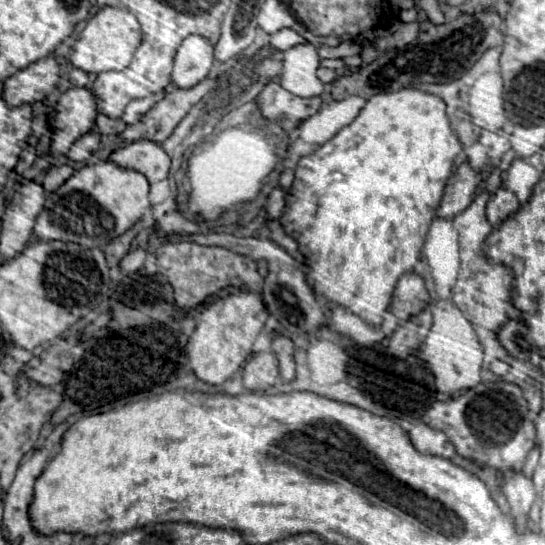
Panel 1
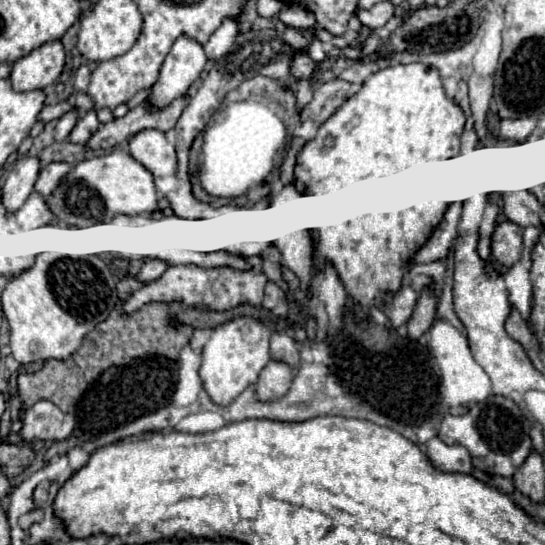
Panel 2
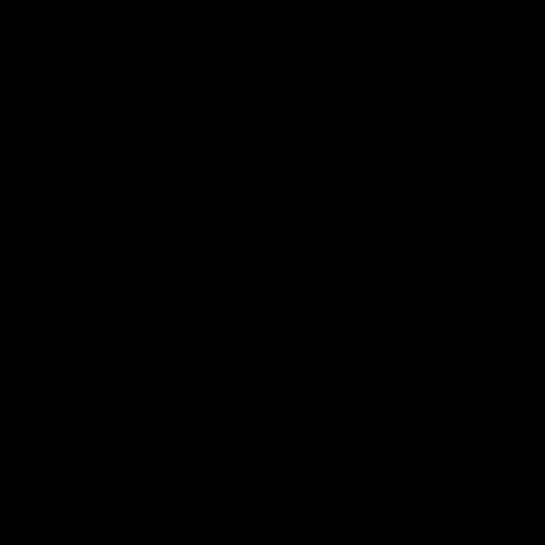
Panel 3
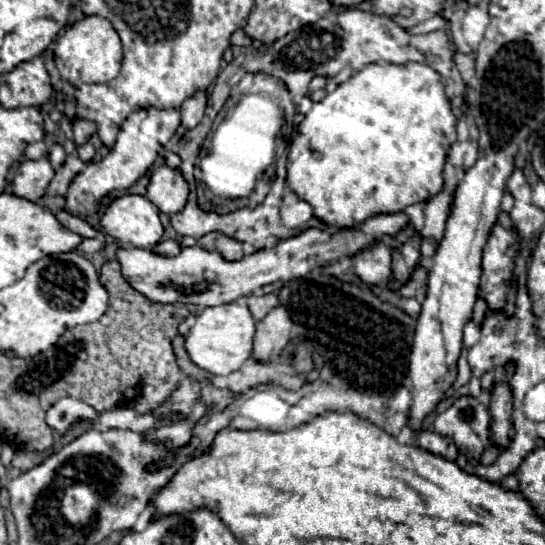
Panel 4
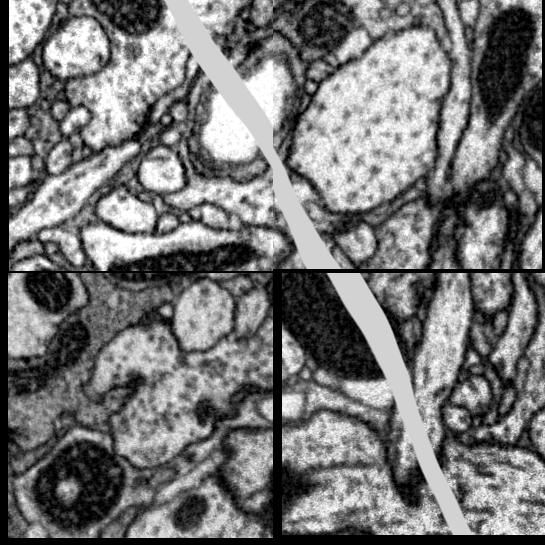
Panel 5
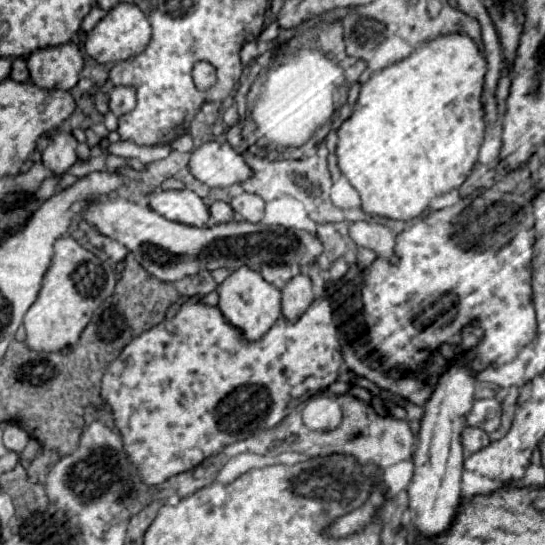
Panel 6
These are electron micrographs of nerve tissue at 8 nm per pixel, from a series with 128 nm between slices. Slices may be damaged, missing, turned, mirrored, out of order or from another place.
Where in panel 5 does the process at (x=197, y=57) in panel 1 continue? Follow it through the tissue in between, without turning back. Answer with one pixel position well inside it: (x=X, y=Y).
(x=58, y=199)

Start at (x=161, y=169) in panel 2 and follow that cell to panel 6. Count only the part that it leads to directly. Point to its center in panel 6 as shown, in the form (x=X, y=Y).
(x=216, y=164)

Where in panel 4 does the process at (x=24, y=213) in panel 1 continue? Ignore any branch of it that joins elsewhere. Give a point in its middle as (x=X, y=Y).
(x=33, y=179)

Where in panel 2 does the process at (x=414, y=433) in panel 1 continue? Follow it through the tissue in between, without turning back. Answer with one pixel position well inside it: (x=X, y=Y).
(x=447, y=459)

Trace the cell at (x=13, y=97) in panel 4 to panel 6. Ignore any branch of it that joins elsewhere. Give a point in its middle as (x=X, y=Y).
(x=59, y=68)

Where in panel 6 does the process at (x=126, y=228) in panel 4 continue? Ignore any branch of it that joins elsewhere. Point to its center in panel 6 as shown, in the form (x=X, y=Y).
(x=186, y=207)

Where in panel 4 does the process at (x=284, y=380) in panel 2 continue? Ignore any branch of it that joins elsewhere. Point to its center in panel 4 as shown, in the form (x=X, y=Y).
(x=274, y=331)

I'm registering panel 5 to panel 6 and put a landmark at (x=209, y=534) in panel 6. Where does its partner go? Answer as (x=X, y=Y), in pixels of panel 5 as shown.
(x=196, y=532)

